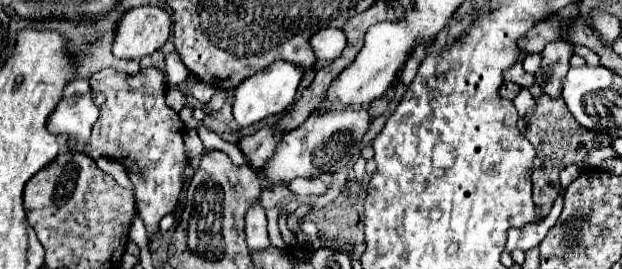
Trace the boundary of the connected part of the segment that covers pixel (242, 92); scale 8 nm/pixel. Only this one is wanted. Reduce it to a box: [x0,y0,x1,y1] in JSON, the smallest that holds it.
[232,60,302,128]

